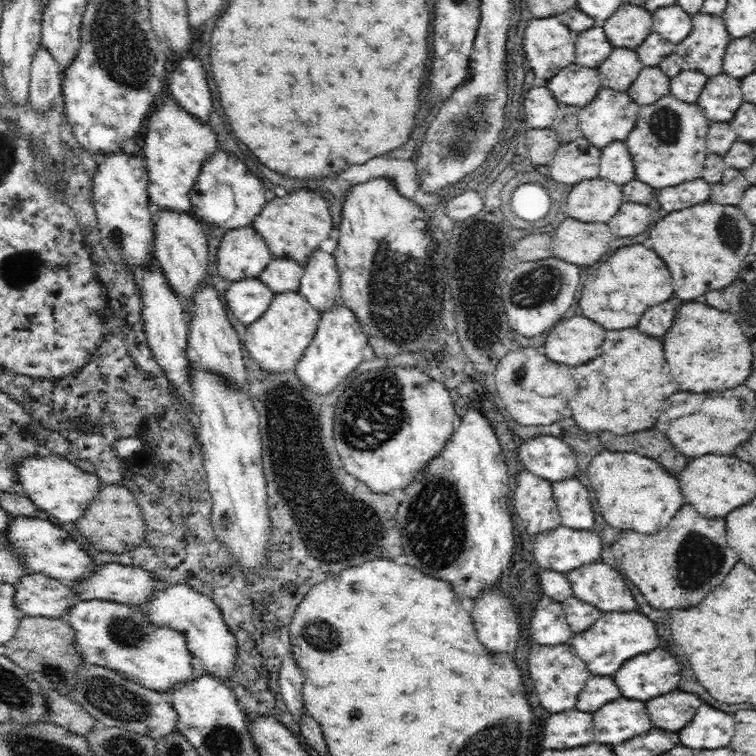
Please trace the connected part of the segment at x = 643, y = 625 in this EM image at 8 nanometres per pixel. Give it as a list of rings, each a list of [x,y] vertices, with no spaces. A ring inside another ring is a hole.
[[[603,612],[603,615],[588,630],[574,635],[570,644],[588,667],[590,674],[602,674],[602,676],[612,676],[620,664],[626,660],[650,652],[658,646],[658,634],[654,628],[654,622],[640,614],[640,612]]]

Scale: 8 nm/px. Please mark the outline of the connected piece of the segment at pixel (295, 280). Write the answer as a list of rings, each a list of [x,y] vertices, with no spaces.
[[[273,257],[259,274],[260,280],[275,293],[299,290],[304,267],[290,258]]]

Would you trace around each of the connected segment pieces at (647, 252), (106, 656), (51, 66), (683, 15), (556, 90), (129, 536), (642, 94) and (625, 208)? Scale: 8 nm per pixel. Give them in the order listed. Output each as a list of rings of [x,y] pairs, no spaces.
[[[642,244],[624,246],[588,274],[580,308],[586,318],[602,324],[606,330],[622,330],[636,326],[650,306],[672,298],[672,288],[672,276],[654,250],[644,248]]]
[[[92,599],[87,601],[78,601],[69,608],[69,612],[65,614],[68,619],[70,626],[75,632],[75,645],[78,649],[78,654],[83,658],[84,663],[91,665],[106,667],[116,673],[122,675],[122,677],[134,681],[136,684],[142,685],[149,689],[154,689],[158,692],[168,692],[171,694],[171,690],[174,685],[184,684],[185,682],[191,681],[193,678],[193,664],[192,664],[192,654],[188,651],[186,637],[177,630],[172,630],[169,626],[156,626],[153,622],[148,620],[144,611],[135,608],[134,606],[122,604],[120,602],[112,602],[106,600]]]
[[[41,44],[30,66],[29,103],[33,110],[48,110],[62,99],[63,73],[64,69]]]
[[[676,2],[672,6],[657,8],[652,13],[653,31],[677,45],[692,31],[692,19]]]
[[[576,62],[559,70],[548,81],[548,88],[558,102],[578,108],[589,105],[602,87],[597,69]]]
[[[110,484],[101,488],[100,494],[94,498],[88,510],[82,514],[82,518],[78,518],[77,528],[98,550],[108,550],[118,554],[130,552],[145,540],[146,521],[142,516],[142,509],[134,493],[130,492],[125,484]]]
[[[659,66],[643,67],[627,93],[641,106],[652,104],[670,93],[670,78]]]
[[[624,201],[607,225],[616,236],[638,236],[650,226],[651,216],[648,206]]]

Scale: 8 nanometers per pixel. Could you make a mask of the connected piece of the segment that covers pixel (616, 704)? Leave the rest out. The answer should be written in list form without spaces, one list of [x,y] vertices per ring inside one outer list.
[[[618,698],[594,714],[594,734],[600,744],[620,744],[652,728],[646,702]]]

